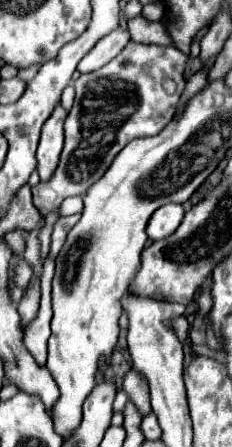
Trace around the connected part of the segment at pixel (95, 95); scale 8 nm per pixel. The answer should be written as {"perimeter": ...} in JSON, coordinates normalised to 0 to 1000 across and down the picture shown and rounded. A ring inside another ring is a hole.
{"perimeter":[[[560,92],[466,145],[405,163],[345,168],[345,177],[319,186],[328,221],[284,262],[284,320],[241,387],[207,409],[164,409],[134,421],[142,456],[181,481],[207,481],[259,463],[284,441],[362,436],[569,311],[681,302],[733,275],[802,190],[802,136],[810,128],[759,105],[612,101]],[[716,177],[759,186],[759,204],[741,213],[707,204]]]}

